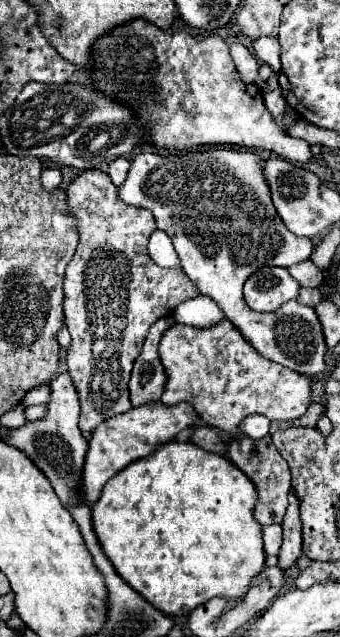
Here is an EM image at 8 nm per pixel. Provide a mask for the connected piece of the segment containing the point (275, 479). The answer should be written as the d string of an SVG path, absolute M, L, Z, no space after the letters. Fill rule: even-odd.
M236 436L230 444L228 450L228 458L234 466L238 466L256 486L258 490L258 504L254 510L254 516L258 518L258 522L262 526L272 524L272 522L282 522L284 512L288 508L288 492L290 492L290 468L286 464L286 460L282 458L282 454L274 448L270 436L264 436L260 440L252 440L248 436Z

